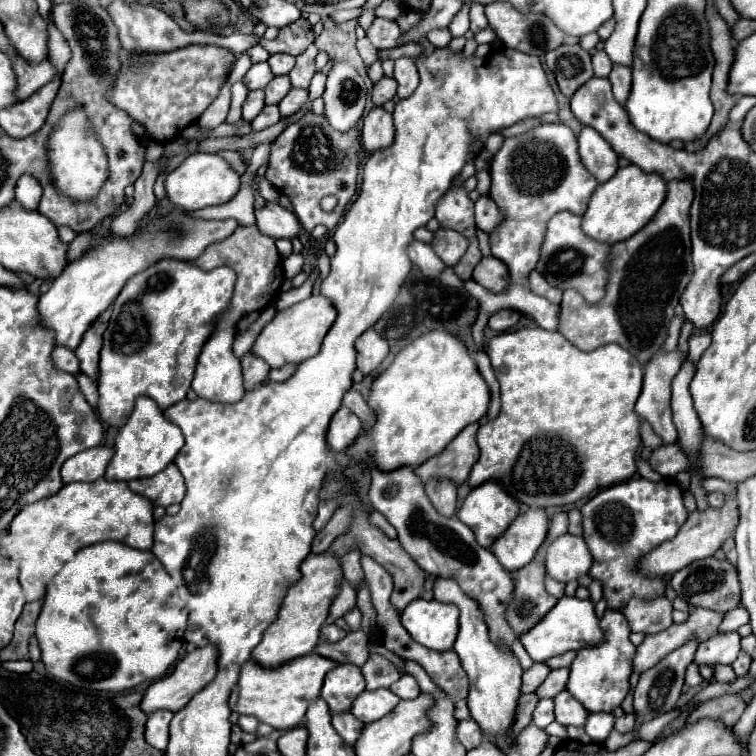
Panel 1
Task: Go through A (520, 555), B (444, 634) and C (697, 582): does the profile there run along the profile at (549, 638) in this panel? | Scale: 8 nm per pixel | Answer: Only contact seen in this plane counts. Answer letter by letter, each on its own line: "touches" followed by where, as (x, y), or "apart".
A: apart
B: apart
C: apart

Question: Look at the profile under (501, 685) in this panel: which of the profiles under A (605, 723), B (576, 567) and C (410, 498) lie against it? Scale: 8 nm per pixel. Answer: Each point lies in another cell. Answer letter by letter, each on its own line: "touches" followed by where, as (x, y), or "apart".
A: apart
B: apart
C: touches (479, 605)

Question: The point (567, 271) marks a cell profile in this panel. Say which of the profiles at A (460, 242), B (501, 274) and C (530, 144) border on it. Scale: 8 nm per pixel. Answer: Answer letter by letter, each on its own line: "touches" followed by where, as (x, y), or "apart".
A: apart
B: apart
C: touches (545, 230)

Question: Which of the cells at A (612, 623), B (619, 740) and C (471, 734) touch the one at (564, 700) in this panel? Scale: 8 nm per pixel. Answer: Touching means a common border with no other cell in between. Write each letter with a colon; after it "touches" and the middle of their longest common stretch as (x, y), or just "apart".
A: touches (577, 700)
B: apart
C: apart

